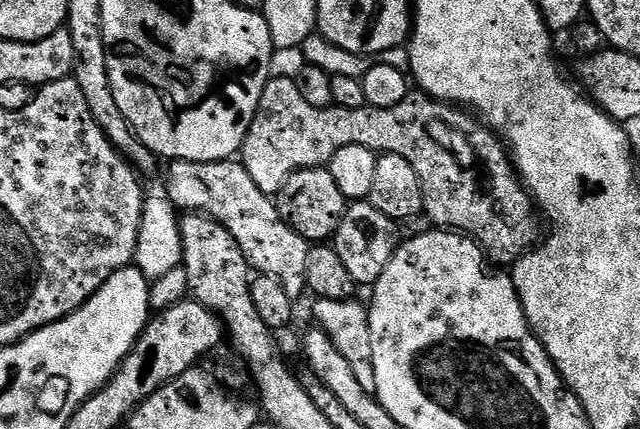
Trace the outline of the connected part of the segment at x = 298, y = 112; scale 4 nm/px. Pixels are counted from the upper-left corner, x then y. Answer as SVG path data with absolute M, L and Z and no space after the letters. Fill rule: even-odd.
M290 75L278 76L268 80L257 106L257 114L249 126L249 134L241 149L241 162L249 178L253 178L264 196L274 197L278 194L292 172L330 165L333 154L337 154L341 146L365 146L376 154L395 154L397 150L397 154L417 160L414 166L418 170L421 168L421 156L431 158L439 154L435 152L435 146L429 144L429 136L425 134L425 130L429 128L429 104L434 100L437 108L433 114L439 120L449 122L449 126L473 126L476 119L466 111L457 110L456 105L436 100L434 96L426 94L408 94L401 102L397 102L397 106L388 108L318 108L309 106L309 102L301 98L301 90L297 90ZM413 144L417 144L417 148L413 148Z

